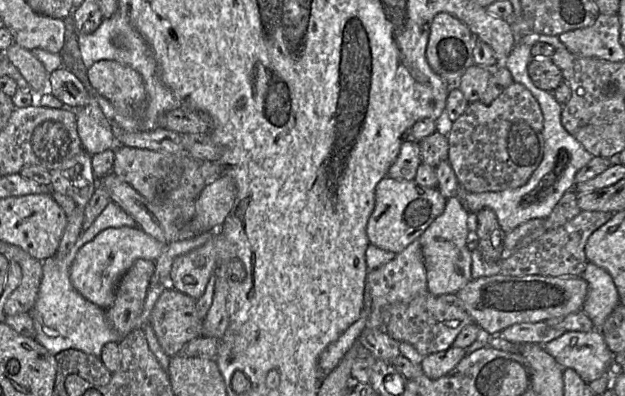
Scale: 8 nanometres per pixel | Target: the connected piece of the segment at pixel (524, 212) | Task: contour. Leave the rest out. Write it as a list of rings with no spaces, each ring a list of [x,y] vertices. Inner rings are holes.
[[[519,39],[512,48],[509,56],[502,61],[509,70],[515,82],[528,89],[538,102],[543,115],[544,154],[539,166],[534,170],[529,180],[518,188],[502,191],[470,193],[460,188],[457,197],[469,213],[477,213],[482,209],[494,212],[497,222],[505,233],[532,219],[544,220],[549,216],[563,194],[574,189],[575,175],[591,159],[592,155],[573,137],[561,124],[562,105],[552,94],[537,88],[528,74],[528,64],[532,59],[531,46],[520,43]]]

